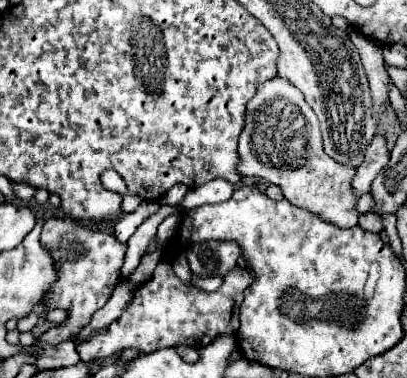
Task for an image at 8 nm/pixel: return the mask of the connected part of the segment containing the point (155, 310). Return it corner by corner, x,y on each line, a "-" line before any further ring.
161,260
153,276
135,292
125,312
107,330
79,344
83,362
107,358
125,348
137,348
145,354
171,346
207,346
219,334
235,334
239,330
239,310
235,300
243,300
243,290
251,284
247,268
233,268
217,292
199,292
187,288
173,272
171,264

